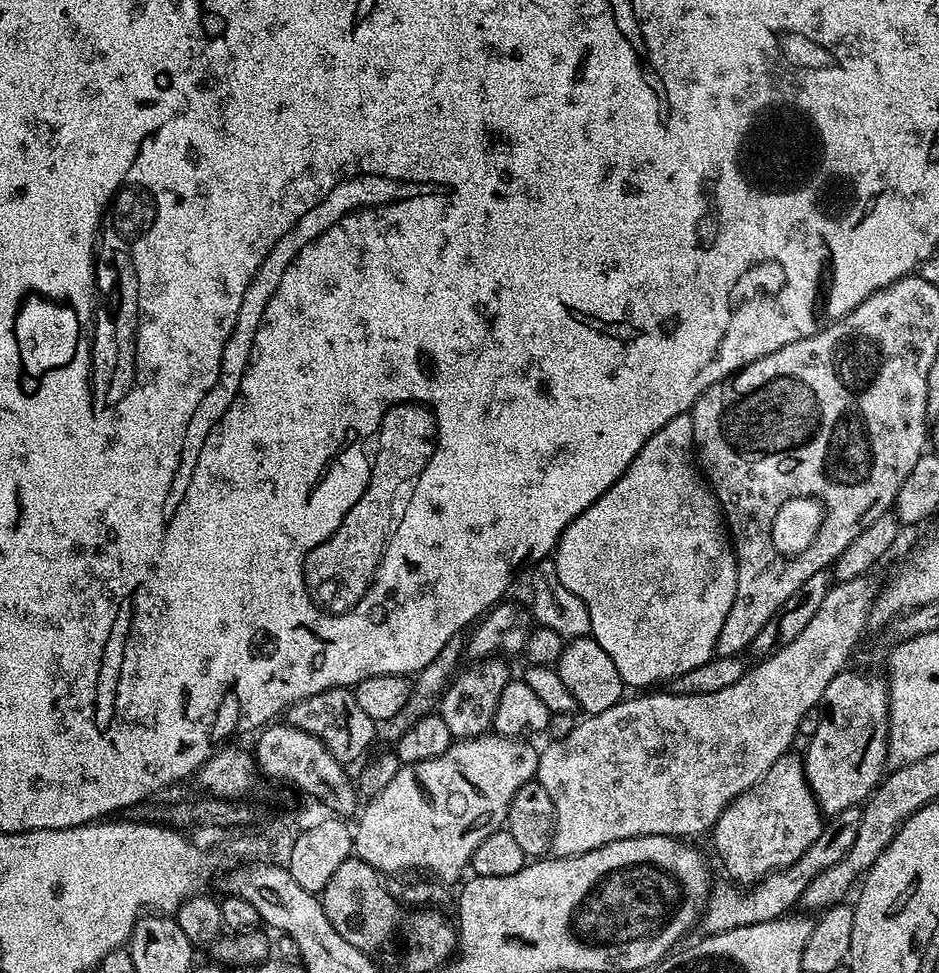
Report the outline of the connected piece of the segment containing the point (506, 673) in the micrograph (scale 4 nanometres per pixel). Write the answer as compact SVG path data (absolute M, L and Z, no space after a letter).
M489 657L487 660L475 661L464 672L459 671L440 697L436 710L443 722L449 727L453 739L472 739L485 735L491 728L494 710L502 690L512 679L509 664L501 657Z

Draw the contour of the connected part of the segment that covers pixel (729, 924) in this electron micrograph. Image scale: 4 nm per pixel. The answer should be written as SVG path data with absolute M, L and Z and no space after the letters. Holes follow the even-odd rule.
M847 808L825 823L822 834L814 838L814 846L798 858L790 866L764 876L758 883L747 890L732 882L717 883L709 891L708 902L704 905L704 913L700 915L698 928L704 936L722 934L726 930L734 930L742 926L754 926L758 922L770 922L780 916L787 916L799 905L802 894L822 870L830 870L854 846L854 838L858 835L860 808ZM720 884L720 885L719 885ZM793 907L793 908L792 908Z

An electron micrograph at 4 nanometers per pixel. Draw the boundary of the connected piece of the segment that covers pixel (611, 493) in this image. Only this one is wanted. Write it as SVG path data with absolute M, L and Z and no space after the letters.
M691 415L670 418L638 450L618 482L566 526L554 559L562 586L574 590L590 610L592 639L610 654L629 689L663 685L716 656L718 634L736 597L736 554L724 509L700 471Z

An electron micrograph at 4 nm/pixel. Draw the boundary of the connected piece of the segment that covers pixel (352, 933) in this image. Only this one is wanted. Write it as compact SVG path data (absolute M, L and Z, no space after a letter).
M357 856L347 858L334 870L333 877L323 888L320 897L326 918L330 919L334 930L350 945L369 954L387 940L402 918L401 903L390 894L383 875Z

